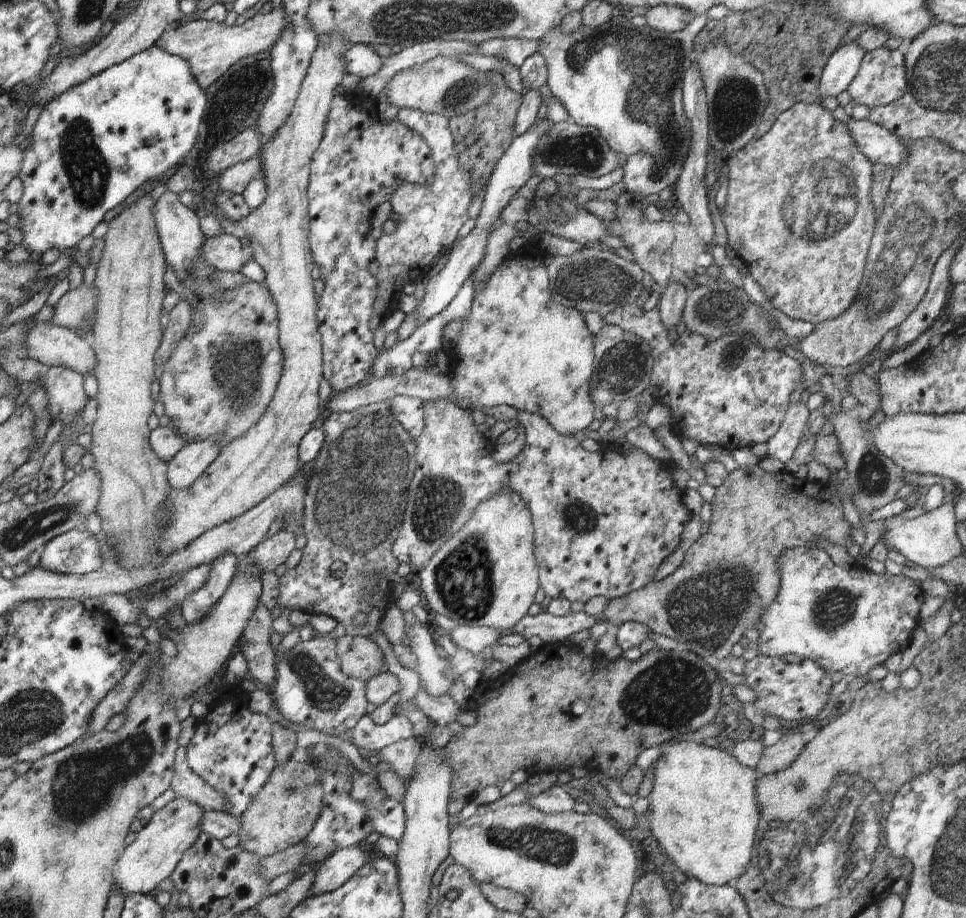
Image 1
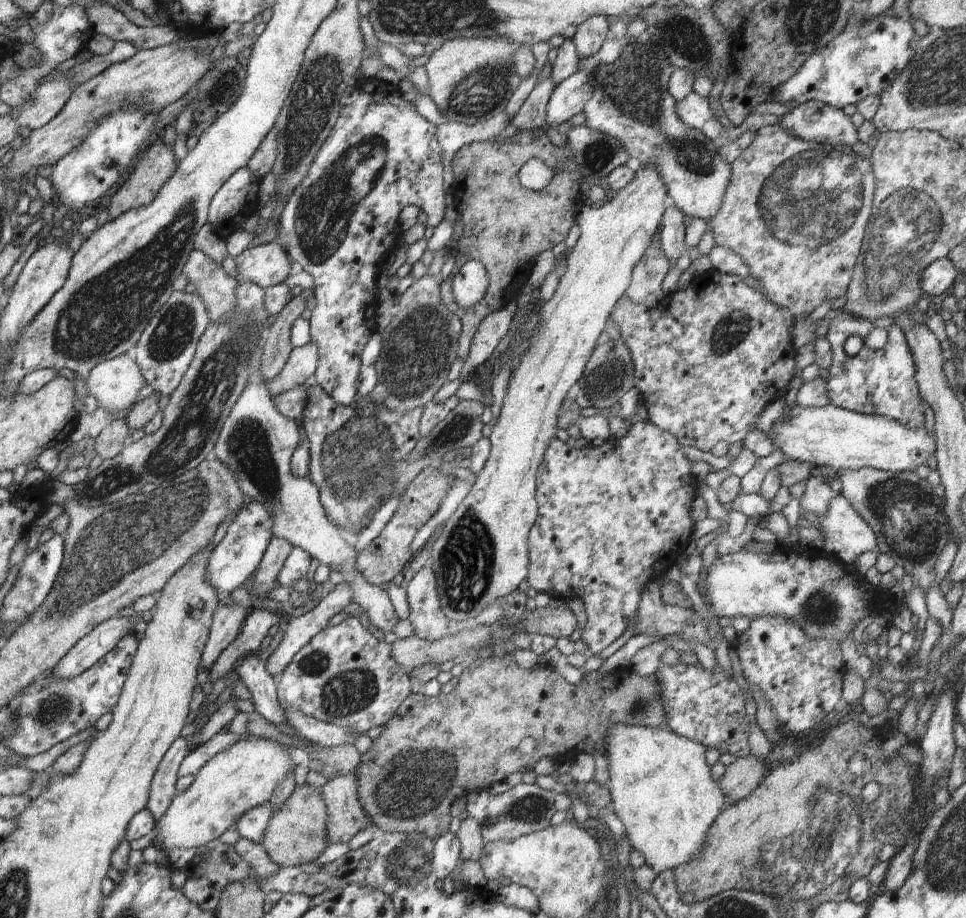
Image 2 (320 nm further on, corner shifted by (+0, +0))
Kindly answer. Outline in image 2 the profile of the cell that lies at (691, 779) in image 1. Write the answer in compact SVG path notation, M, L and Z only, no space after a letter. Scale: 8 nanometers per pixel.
M612 724L606 730L610 796L614 814L626 827L626 838L657 873L698 858L706 834L724 810L726 794L714 780L705 749L666 728Z

